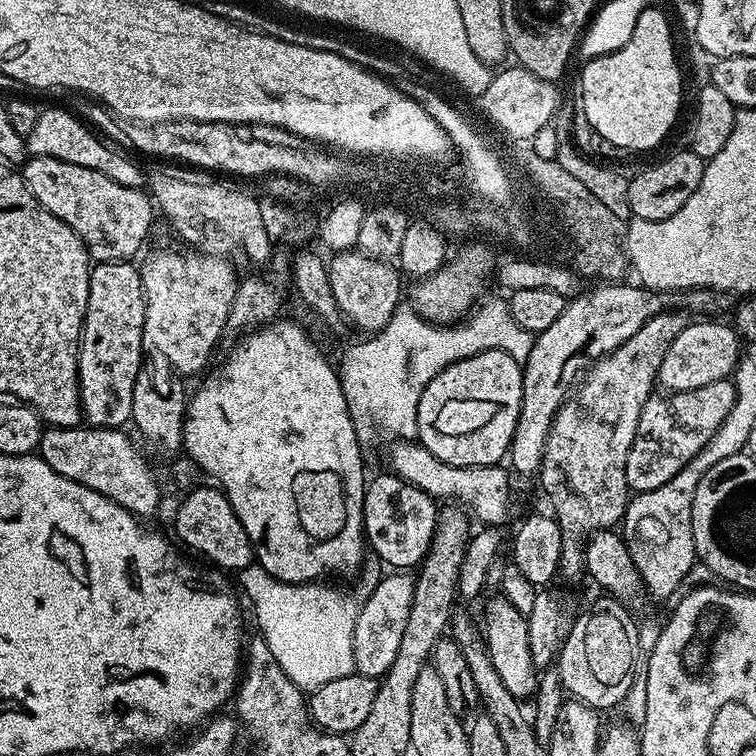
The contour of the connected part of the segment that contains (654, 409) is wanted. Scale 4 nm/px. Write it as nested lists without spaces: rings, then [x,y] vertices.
[[[731,379],[719,380],[710,382],[710,386],[671,393],[670,398],[664,396],[653,394],[648,397],[646,406],[642,406],[638,430],[626,458],[626,482],[636,494],[658,490],[658,486],[670,482],[682,466],[704,449],[710,438],[714,438],[718,426],[726,422],[726,414],[730,414],[734,406],[736,385]]]

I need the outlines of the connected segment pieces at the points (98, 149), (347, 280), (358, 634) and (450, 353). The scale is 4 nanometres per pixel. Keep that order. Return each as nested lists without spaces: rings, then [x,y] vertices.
[[[64,106],[52,107],[56,108],[45,107],[40,111],[38,122],[34,122],[34,130],[30,130],[26,138],[29,157],[45,156],[58,158],[62,162],[74,162],[74,166],[86,166],[86,170],[98,170],[98,174],[106,174],[106,178],[114,178],[114,182],[119,182],[122,186],[145,187],[146,172],[144,176],[143,170],[138,165],[131,164],[122,153],[115,152],[116,148],[111,143],[103,144],[104,140],[75,111],[69,111]]]
[[[359,250],[338,252],[331,259],[327,261],[330,290],[334,290],[334,302],[341,317],[360,332],[380,332],[391,320],[393,323],[402,304],[401,273],[389,261],[371,260]]]
[[[396,570],[388,575],[381,578],[378,586],[374,586],[372,593],[362,601],[360,613],[354,622],[355,668],[359,675],[364,675],[361,677],[368,680],[386,674],[393,665],[402,642],[402,634],[406,631],[406,618],[410,618],[410,608],[414,602],[413,577],[404,570]]]
[[[507,299],[487,300],[469,312],[465,319],[454,324],[432,324],[428,320],[423,320],[411,306],[401,307],[398,312],[400,364],[376,364],[376,352],[368,344],[352,344],[345,350],[340,364],[338,360],[338,375],[356,433],[359,434],[361,441],[368,442],[375,432],[385,432],[386,435],[392,436],[388,438],[395,438],[400,442],[415,441],[418,430],[418,398],[422,398],[422,390],[426,390],[430,378],[434,378],[439,372],[446,370],[446,366],[462,358],[470,358],[486,350],[502,350],[510,354],[510,358],[514,358],[521,366],[527,362],[530,358],[534,333],[522,330],[522,326],[514,322],[514,314],[510,314]]]

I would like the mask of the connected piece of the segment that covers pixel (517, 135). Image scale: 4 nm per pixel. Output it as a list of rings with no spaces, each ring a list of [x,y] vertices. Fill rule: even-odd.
[[[519,66],[505,67],[505,72],[497,71],[493,75],[490,86],[484,88],[478,98],[482,111],[496,128],[505,132],[505,137],[516,142],[531,141],[540,128],[547,128],[553,123],[553,116],[558,105],[557,85],[550,80],[538,78],[530,70]]]

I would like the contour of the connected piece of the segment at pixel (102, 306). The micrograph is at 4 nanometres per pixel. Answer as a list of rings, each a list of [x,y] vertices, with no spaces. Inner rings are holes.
[[[115,260],[105,264],[97,263],[88,274],[88,301],[86,302],[86,314],[84,315],[84,328],[80,331],[80,369],[78,370],[78,382],[80,383],[80,410],[83,419],[93,428],[118,428],[123,429],[132,418],[132,399],[134,398],[134,382],[142,370],[140,359],[146,355],[144,346],[144,287],[140,277],[139,267],[135,263],[126,260]]]

